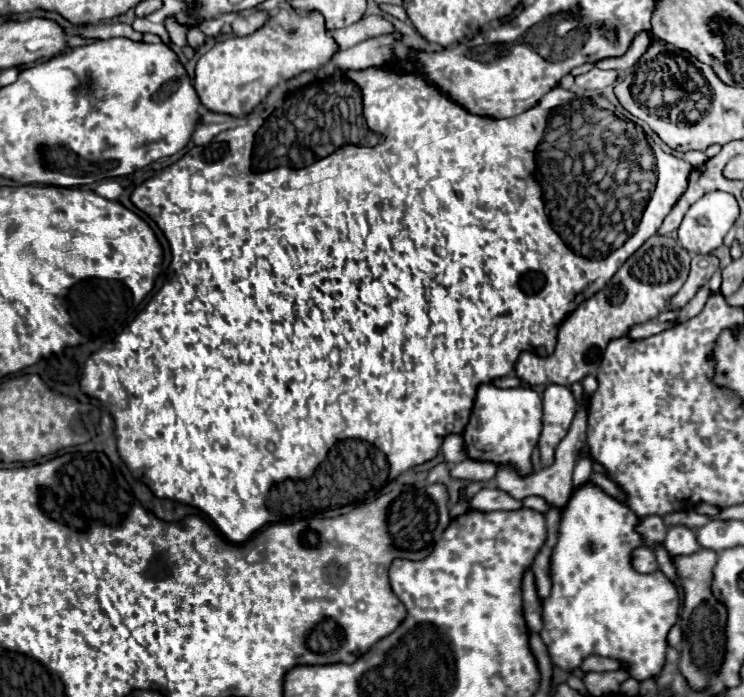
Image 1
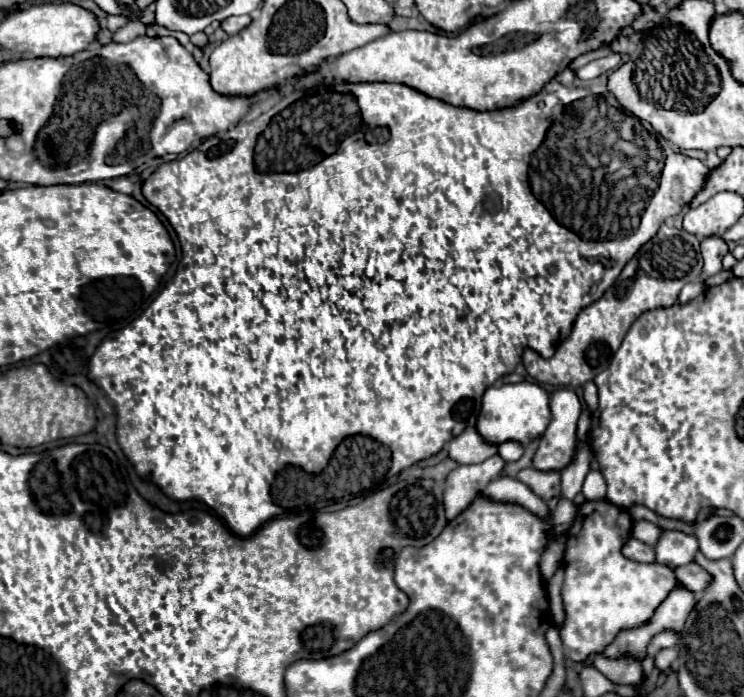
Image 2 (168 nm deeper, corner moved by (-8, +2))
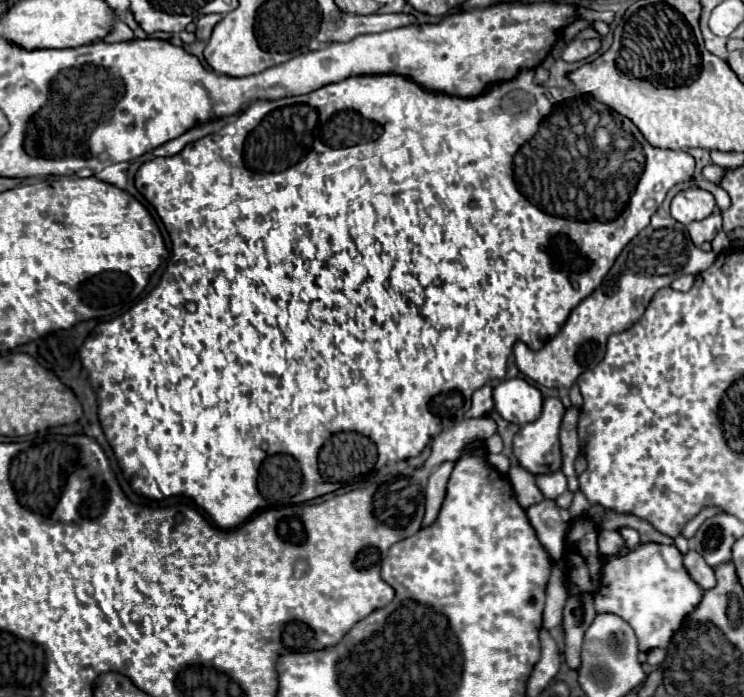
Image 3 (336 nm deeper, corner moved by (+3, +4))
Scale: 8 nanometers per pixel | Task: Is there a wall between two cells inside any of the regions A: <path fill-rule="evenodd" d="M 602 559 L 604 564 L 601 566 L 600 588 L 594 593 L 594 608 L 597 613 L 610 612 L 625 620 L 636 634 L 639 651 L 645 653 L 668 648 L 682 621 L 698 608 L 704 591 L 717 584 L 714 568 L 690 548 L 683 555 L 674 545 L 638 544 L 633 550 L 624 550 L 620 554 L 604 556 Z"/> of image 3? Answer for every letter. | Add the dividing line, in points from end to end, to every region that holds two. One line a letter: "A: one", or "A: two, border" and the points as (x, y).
A: two, border (684, 555), (682, 557), (682, 564), (690, 577), (703, 591)

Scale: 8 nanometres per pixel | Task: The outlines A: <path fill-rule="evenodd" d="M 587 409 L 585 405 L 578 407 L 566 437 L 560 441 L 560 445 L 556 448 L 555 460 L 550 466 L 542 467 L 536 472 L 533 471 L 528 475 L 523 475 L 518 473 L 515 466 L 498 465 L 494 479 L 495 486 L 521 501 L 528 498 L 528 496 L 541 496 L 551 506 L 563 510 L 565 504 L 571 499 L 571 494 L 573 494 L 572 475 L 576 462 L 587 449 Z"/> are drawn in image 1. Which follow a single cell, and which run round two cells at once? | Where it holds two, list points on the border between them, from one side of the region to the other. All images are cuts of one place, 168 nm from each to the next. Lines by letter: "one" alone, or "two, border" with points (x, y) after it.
A: one

